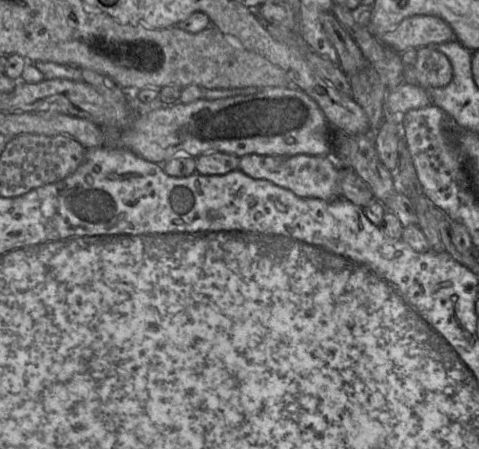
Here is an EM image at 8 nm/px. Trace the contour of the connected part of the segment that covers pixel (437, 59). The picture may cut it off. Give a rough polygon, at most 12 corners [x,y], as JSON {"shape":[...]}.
{"shape":[[417,49],[411,76],[423,88],[444,87],[453,78],[445,54]]}

